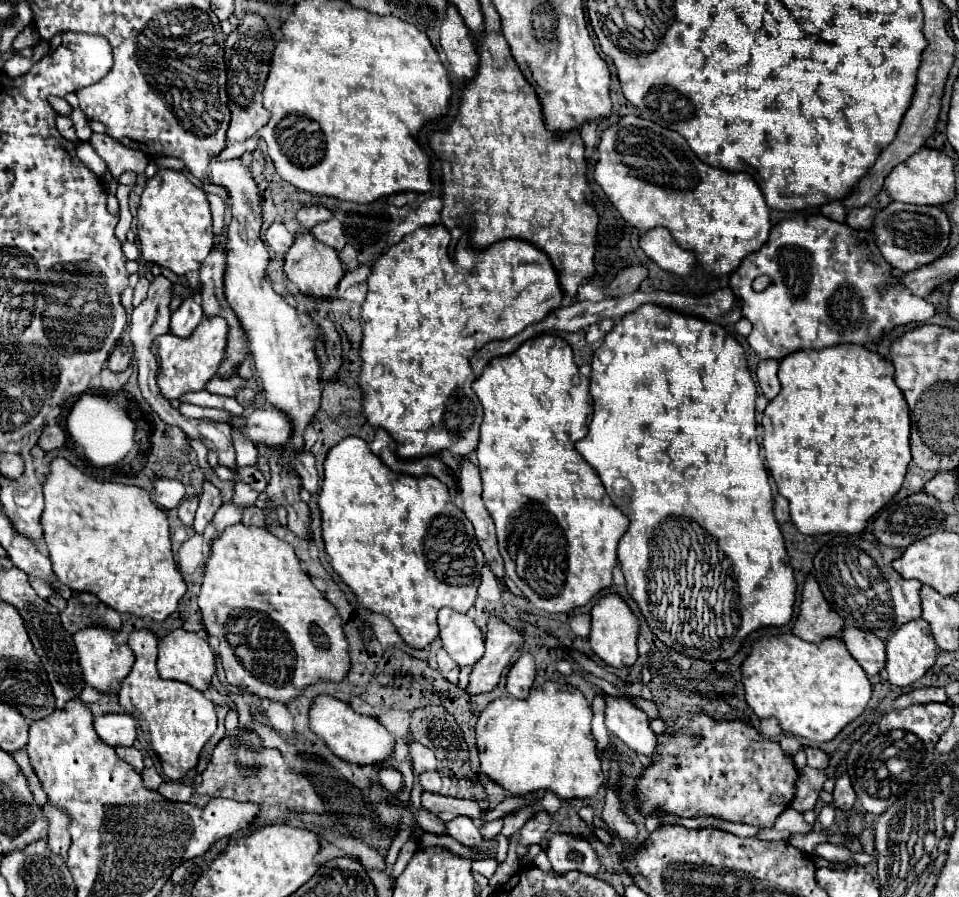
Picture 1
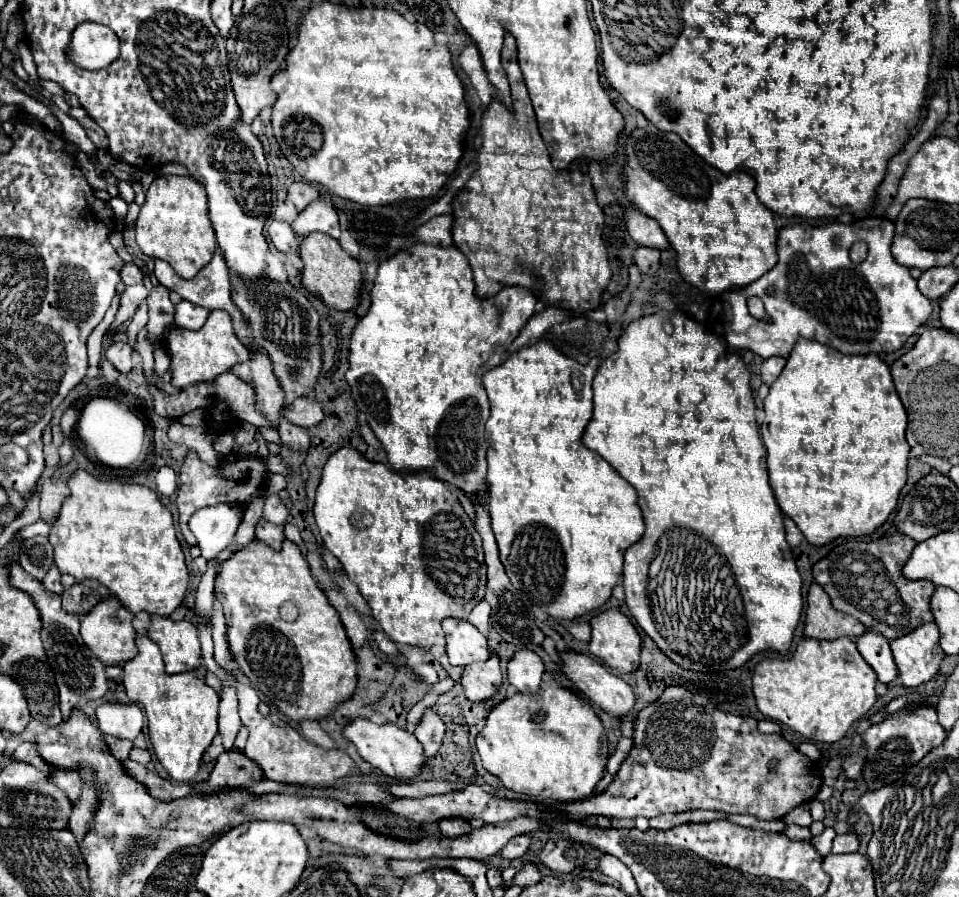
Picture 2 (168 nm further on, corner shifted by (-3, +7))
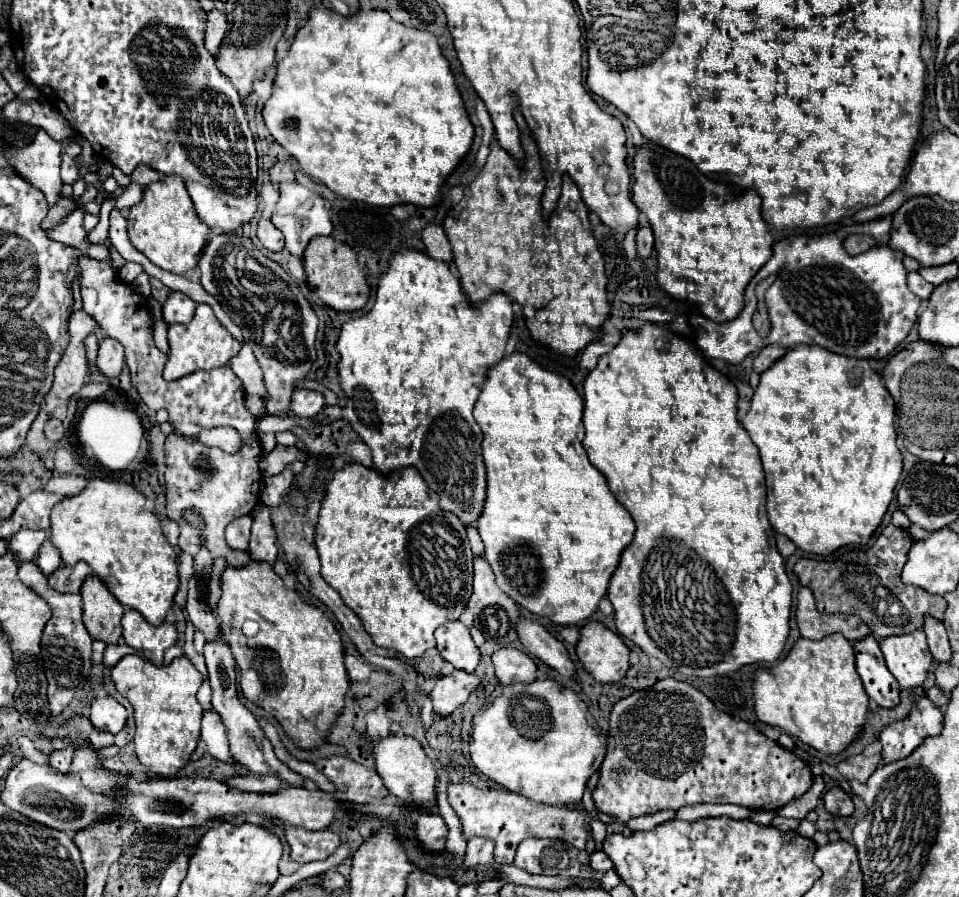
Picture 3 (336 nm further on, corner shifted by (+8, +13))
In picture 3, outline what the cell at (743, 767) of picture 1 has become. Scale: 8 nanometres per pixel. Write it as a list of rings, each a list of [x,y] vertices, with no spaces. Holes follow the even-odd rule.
[[[662,679],[656,685],[620,699],[610,715],[610,735],[600,779],[592,791],[594,805],[600,813],[622,823],[634,817],[658,813],[664,809],[682,809],[698,803],[734,803],[752,811],[778,811],[792,799],[798,799],[812,785],[810,765],[768,739],[748,721],[736,721],[732,715],[718,711],[692,685],[676,679]]]

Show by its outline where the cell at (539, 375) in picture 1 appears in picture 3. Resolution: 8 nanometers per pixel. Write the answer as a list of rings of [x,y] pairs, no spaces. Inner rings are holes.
[[[510,353],[500,363],[492,365],[488,369],[482,393],[480,393],[476,407],[474,407],[474,419],[484,433],[482,457],[484,457],[486,475],[488,475],[484,511],[482,511],[480,519],[476,521],[476,527],[478,527],[478,533],[484,541],[484,549],[486,549],[484,557],[496,575],[496,585],[500,585],[508,597],[512,597],[518,605],[526,607],[530,613],[548,617],[550,621],[554,621],[558,625],[576,625],[576,623],[588,619],[598,609],[598,603],[600,603],[602,595],[606,593],[608,581],[610,581],[614,569],[618,567],[620,553],[624,551],[626,545],[632,543],[634,521],[632,521],[630,513],[620,503],[616,503],[616,497],[608,491],[608,481],[600,475],[600,471],[596,471],[596,467],[592,467],[588,453],[582,447],[582,439],[584,439],[582,397],[576,393],[576,389],[572,387],[572,383],[564,375],[548,371],[546,367],[538,365],[534,359],[530,359],[524,353]]]

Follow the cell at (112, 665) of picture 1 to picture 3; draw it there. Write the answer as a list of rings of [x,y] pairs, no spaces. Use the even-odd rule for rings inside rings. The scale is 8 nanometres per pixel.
[[[90,573],[82,585],[82,619],[94,641],[116,645],[122,637],[124,607],[108,591],[108,587]]]

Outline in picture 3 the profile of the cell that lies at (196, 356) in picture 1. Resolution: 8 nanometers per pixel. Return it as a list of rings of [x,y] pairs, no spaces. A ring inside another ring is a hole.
[[[204,303],[196,307],[196,315],[188,325],[168,325],[168,345],[170,345],[170,353],[168,353],[168,361],[164,367],[166,381],[176,381],[198,369],[208,371],[208,369],[222,367],[240,351],[240,341],[236,341],[226,331],[226,327],[220,325],[212,307]]]

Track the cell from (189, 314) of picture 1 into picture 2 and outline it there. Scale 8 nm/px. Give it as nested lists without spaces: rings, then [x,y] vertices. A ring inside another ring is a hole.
[[[181,301],[179,305],[175,305],[175,325],[181,329],[191,329],[191,331],[201,329],[203,323],[207,321],[207,315],[209,315],[207,309],[193,305],[189,301]]]

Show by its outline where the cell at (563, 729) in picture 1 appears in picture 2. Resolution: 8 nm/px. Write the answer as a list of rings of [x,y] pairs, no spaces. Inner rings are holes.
[[[529,649],[515,651],[507,663],[507,675],[509,683],[521,693],[503,699],[491,709],[483,731],[477,735],[477,751],[483,767],[511,791],[533,795],[547,803],[581,801],[593,795],[597,781],[605,775],[609,759],[605,727],[593,707],[577,693],[557,683],[543,683],[539,691],[543,671],[545,667],[537,653]]]

